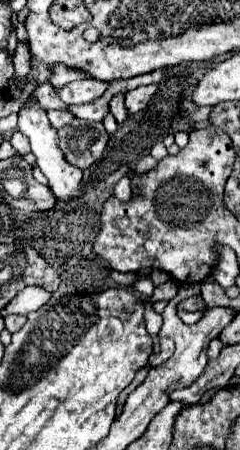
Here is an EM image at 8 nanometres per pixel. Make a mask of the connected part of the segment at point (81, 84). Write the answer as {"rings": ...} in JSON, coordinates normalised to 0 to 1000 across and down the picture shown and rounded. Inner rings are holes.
{"rings":[[[329,176],[271,189],[263,198],[238,198],[238,207],[271,233],[296,233],[296,229],[338,233],[338,229],[379,229],[413,220],[446,198],[454,198],[454,184],[421,184],[396,176]]]}

